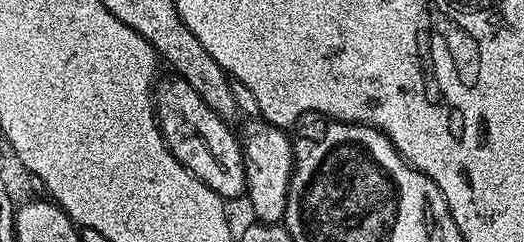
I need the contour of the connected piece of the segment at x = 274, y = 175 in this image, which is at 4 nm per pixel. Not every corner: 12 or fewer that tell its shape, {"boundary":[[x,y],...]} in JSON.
{"boundary":[[266,119],[245,122],[246,191],[263,225],[285,218],[294,142]]}

